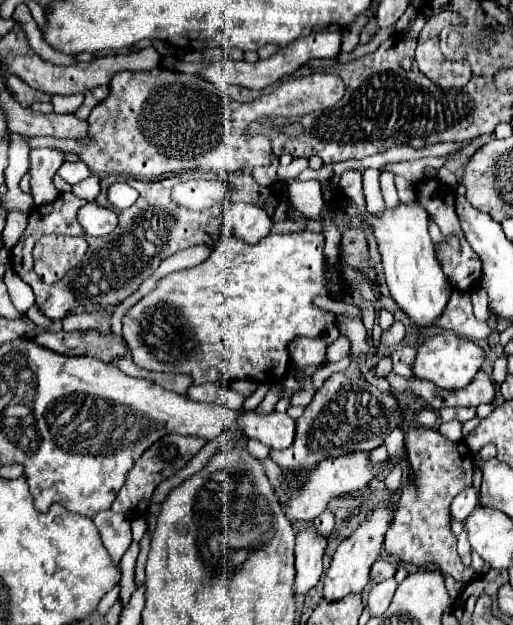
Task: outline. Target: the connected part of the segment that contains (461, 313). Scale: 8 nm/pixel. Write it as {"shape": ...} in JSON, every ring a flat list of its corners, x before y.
{"shape":[[453,290,449,304,445,312,441,314,441,318,435,322,435,326,461,334,465,338,473,338,473,340,483,340,493,334,493,330,487,324,475,320,469,294,459,290]]}

